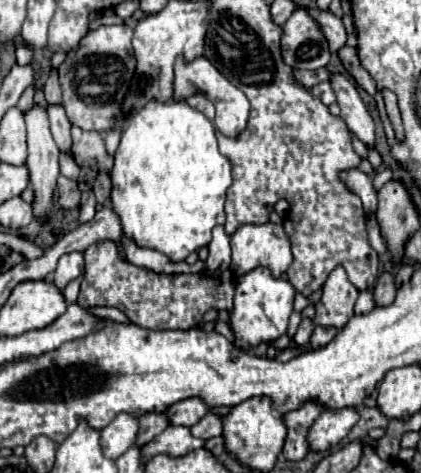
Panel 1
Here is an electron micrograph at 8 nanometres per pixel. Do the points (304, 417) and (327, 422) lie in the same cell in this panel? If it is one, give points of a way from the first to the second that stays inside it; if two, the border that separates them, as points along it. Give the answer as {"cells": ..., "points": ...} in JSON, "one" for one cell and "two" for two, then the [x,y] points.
{"cells":"two","points":[[311,450],[308,441],[309,430],[311,429],[311,426],[315,423],[315,420],[321,415],[321,412],[323,412],[324,409]]}

